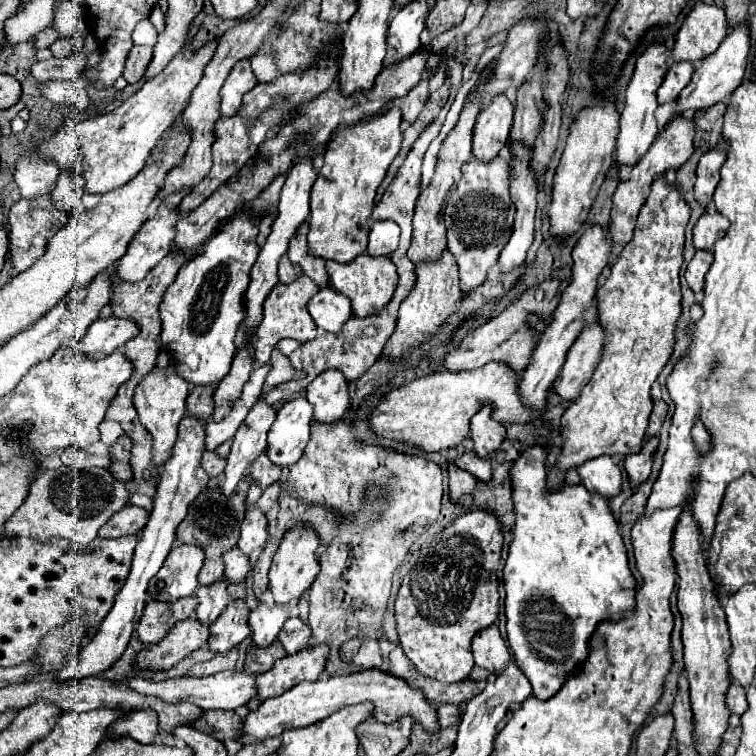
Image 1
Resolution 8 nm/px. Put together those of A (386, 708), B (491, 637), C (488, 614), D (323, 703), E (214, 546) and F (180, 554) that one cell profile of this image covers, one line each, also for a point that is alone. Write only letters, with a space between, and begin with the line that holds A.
A D
B
C
E
F

